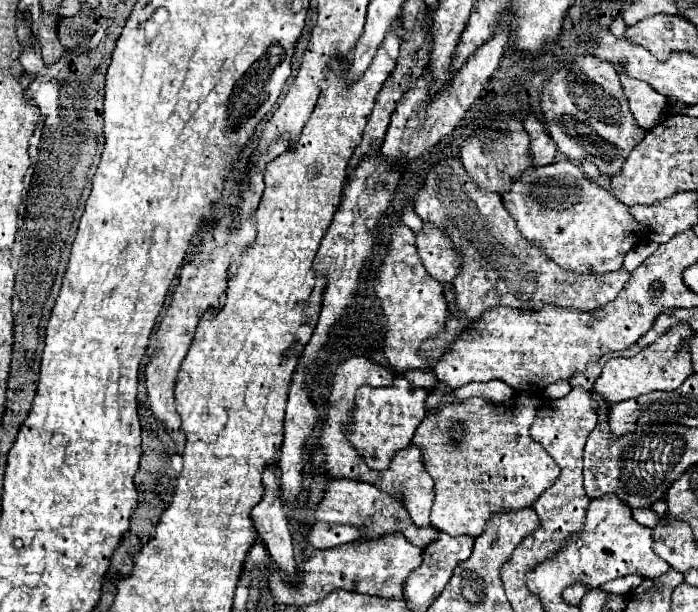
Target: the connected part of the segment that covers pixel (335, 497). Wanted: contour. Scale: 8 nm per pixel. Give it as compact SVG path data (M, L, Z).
M348 478L334 480L328 486L324 500L316 508L316 520L330 522L330 524L356 524L356 526L364 528L362 538L378 538L382 534L402 532L418 548L426 548L440 534L440 530L434 526L416 528L416 524L412 524L408 510L404 508L404 504L398 496L388 496L388 492L380 492L380 488L376 488L374 484L348 480Z

